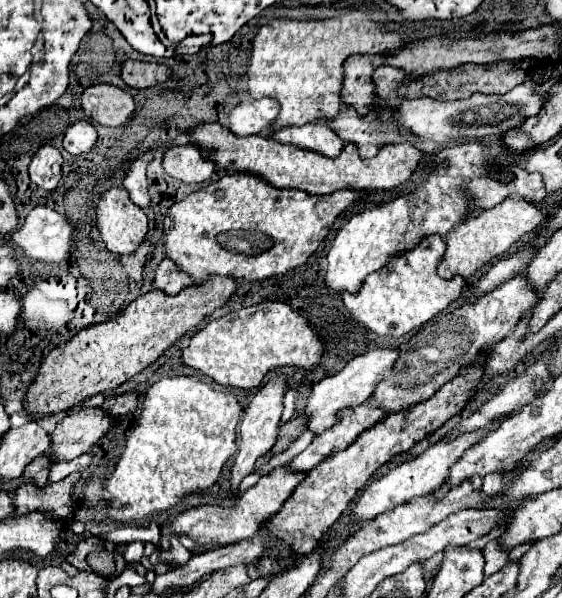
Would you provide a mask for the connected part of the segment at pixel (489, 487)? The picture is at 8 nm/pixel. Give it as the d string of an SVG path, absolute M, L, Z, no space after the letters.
M491 472L483 478L483 492L485 494L497 494L501 488L503 488L503 474Z

